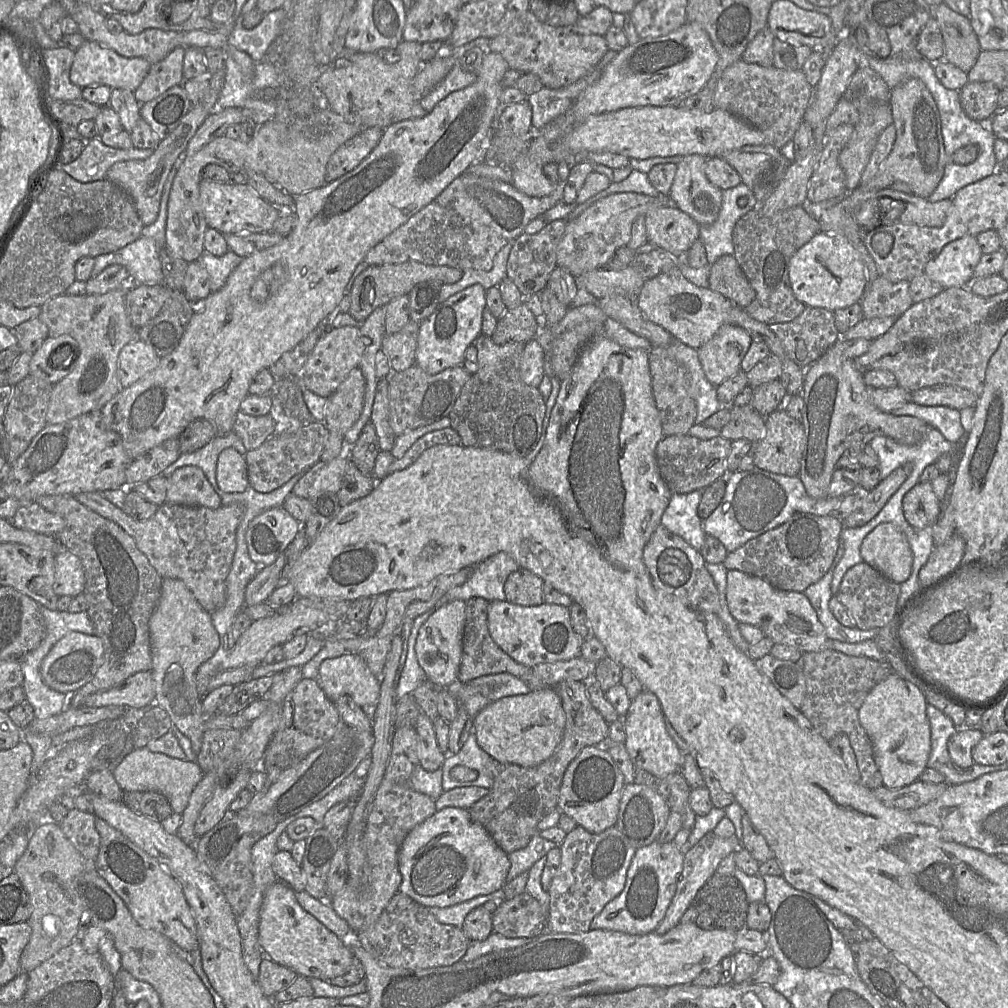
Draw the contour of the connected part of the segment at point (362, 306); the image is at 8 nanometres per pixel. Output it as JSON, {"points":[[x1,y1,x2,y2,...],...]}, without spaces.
{"points":[[416,261,401,264,368,266,355,279,350,291,351,305,348,313,359,322,364,322,367,317,378,307,387,305,392,299,407,295,412,288,421,282,438,280,443,284,458,282,463,271,449,266,427,265]]}

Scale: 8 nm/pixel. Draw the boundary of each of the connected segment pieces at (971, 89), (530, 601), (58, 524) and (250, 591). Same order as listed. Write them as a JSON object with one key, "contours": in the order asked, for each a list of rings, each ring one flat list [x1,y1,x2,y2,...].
{"contours":[[[968,82,959,90,960,103,966,115,981,123,986,123,989,127,989,121,992,116,998,111,998,97,1000,94,997,88,991,82]],[[519,568,511,572,504,583,506,600,522,606,540,605,544,603,543,584,540,576]],[[35,502,21,504,11,522,19,529,48,536,55,536,66,524,62,516,45,510]],[[283,551,276,561,266,567,260,567,257,574,249,582,245,591,245,605,252,606,264,603,282,582,282,570,287,562]]]}

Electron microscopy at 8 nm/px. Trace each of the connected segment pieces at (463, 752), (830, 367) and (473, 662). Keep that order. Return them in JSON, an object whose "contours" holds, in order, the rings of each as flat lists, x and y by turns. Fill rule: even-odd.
{"contours":[[[472,731,457,754,446,756,442,769,442,788,444,792,459,787,483,787,490,790,498,773,498,762,483,751,477,743],[456,766,464,766,477,772,473,781,458,781,452,778,451,770]],[[830,348,805,369,801,421,805,430,805,447,798,477,810,497,829,497,828,489,836,463,852,444,870,444,875,436,885,436,903,445,915,445,925,437,930,427,925,421,879,410,870,400,870,389,874,388,866,386,864,374,856,369,854,359,838,356]],[[482,597,471,598,466,602,465,626,462,641,462,658,457,680,467,683,480,676,509,673,525,682,531,690,546,687,534,675,533,668,520,664,507,655,492,639,487,624,489,602]]]}

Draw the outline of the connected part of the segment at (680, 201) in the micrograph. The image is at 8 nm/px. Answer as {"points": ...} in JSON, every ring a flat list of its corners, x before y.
{"points":[[698,154,683,156,668,193,671,204,688,214,699,226,713,224,722,205,722,190,706,177,706,160]]}

